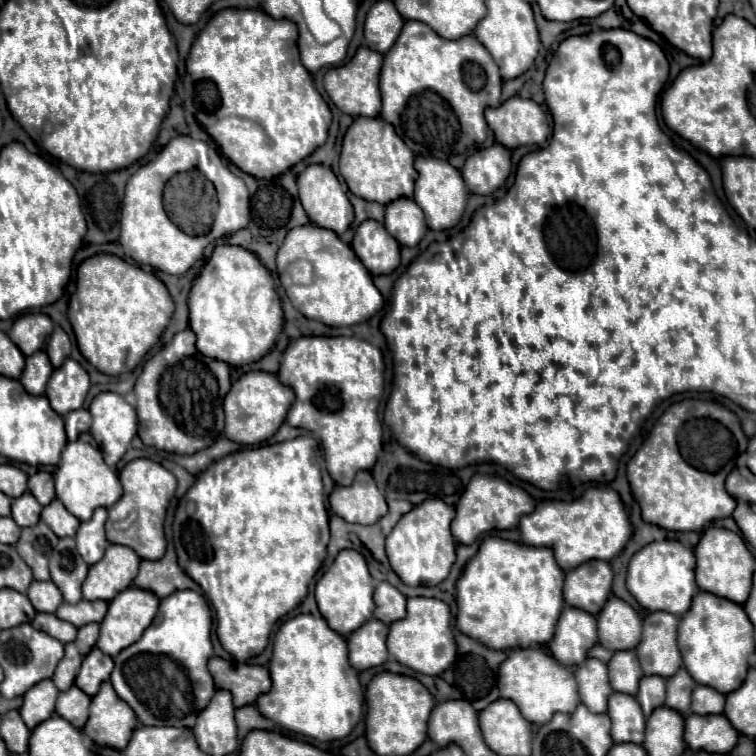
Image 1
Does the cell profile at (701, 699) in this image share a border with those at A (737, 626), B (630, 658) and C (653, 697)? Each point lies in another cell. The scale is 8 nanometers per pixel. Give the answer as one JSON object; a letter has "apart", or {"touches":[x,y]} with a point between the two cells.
{"A":{"touches":[711,687]},"B":"apart","C":"apart"}

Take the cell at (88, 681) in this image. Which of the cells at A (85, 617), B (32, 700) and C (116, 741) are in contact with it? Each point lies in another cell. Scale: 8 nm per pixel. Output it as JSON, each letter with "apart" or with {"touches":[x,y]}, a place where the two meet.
{"A":"apart","B":"apart","C":{"touches":[99,687]}}

